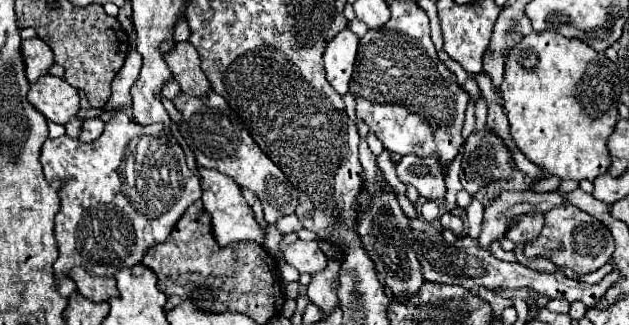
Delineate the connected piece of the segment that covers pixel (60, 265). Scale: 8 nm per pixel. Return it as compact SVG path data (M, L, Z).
M117 111L105 125L103 135L93 143L81 143L63 135L57 139L47 139L41 149L45 179L59 179L63 183L59 189L61 209L55 215L55 239L59 243L55 283L59 295L65 299L77 293L77 285L69 277L71 269L83 267L95 275L113 277L119 269L141 263L143 255L151 247L161 245L171 235L185 209L201 197L199 177L189 169L183 149L169 143L165 133L161 133L161 125L139 125L129 119L125 111Z

